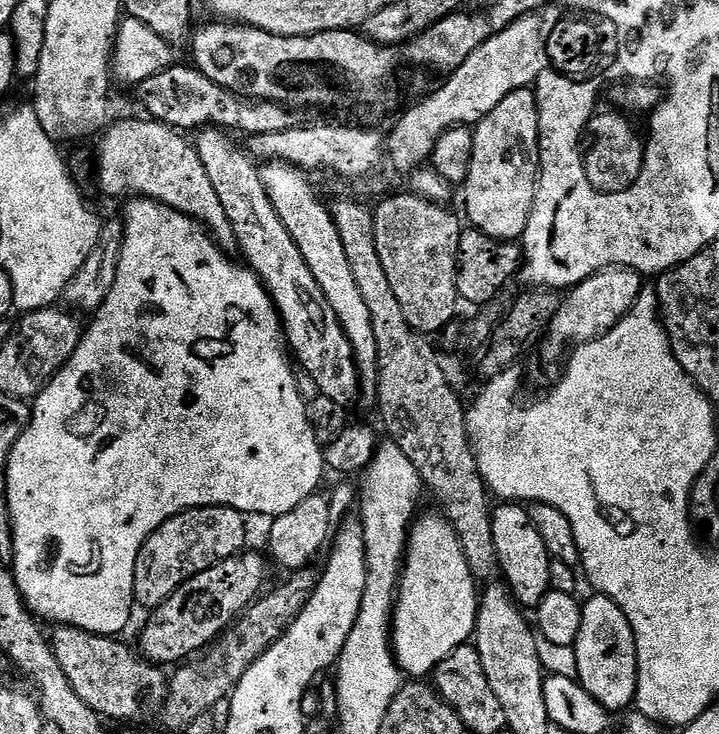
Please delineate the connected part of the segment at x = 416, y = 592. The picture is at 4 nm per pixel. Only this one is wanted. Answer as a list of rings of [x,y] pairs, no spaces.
[[[436,512],[429,516],[421,515],[411,526],[407,555],[400,573],[399,593],[392,612],[391,649],[401,673],[408,678],[431,677],[446,657],[454,654],[454,650],[463,644],[469,643],[476,630],[476,612],[480,608],[478,581],[472,577],[466,554],[462,554],[462,542],[458,542],[458,534],[448,517]]]

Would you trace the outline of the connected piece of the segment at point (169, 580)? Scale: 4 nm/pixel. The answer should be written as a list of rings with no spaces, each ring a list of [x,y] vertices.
[[[188,508],[166,521],[146,538],[134,566],[134,594],[139,607],[155,610],[190,578],[245,551],[248,524],[245,513],[233,508]]]

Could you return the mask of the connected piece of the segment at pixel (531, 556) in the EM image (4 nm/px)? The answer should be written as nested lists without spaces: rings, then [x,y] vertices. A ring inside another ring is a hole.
[[[504,502],[493,511],[494,546],[498,550],[498,562],[503,583],[513,600],[521,609],[534,610],[546,598],[552,583],[550,582],[550,566],[553,559],[548,555],[546,542],[534,530],[534,522],[530,522],[528,508],[520,502]]]

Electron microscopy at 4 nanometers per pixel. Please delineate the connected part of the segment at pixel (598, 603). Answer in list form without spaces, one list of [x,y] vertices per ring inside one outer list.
[[[592,594],[582,604],[582,630],[574,645],[580,685],[609,713],[633,707],[638,690],[638,650],[634,630],[622,610],[608,596]]]

